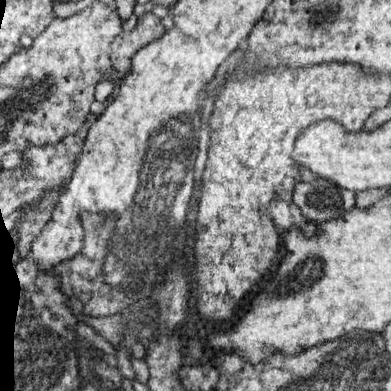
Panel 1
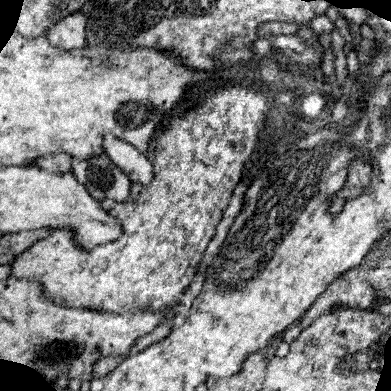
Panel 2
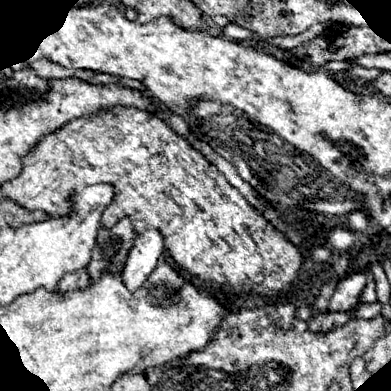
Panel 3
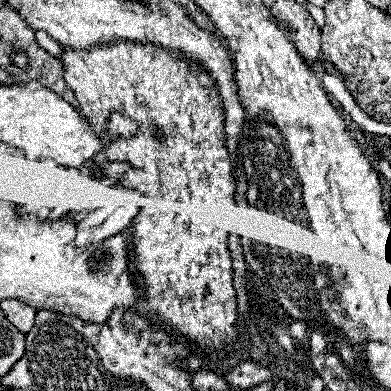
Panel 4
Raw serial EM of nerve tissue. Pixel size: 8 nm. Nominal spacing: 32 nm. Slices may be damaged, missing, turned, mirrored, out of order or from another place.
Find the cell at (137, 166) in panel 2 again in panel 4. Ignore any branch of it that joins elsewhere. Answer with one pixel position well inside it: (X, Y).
(112, 217)

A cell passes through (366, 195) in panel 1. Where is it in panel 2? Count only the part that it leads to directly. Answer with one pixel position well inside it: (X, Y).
(63, 161)

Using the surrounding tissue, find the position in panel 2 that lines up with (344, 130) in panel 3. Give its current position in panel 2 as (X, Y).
(359, 203)

